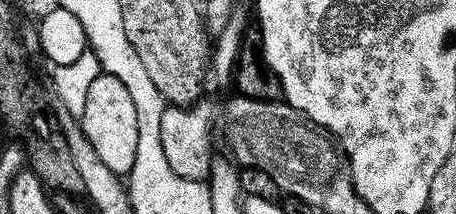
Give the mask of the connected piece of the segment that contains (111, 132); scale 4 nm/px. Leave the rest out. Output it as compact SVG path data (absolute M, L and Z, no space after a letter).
M97 76L95 82L91 82L91 90L87 90L87 102L79 121L82 133L90 140L95 153L102 160L102 165L115 173L128 174L135 162L139 133L135 105L127 87L113 76Z

